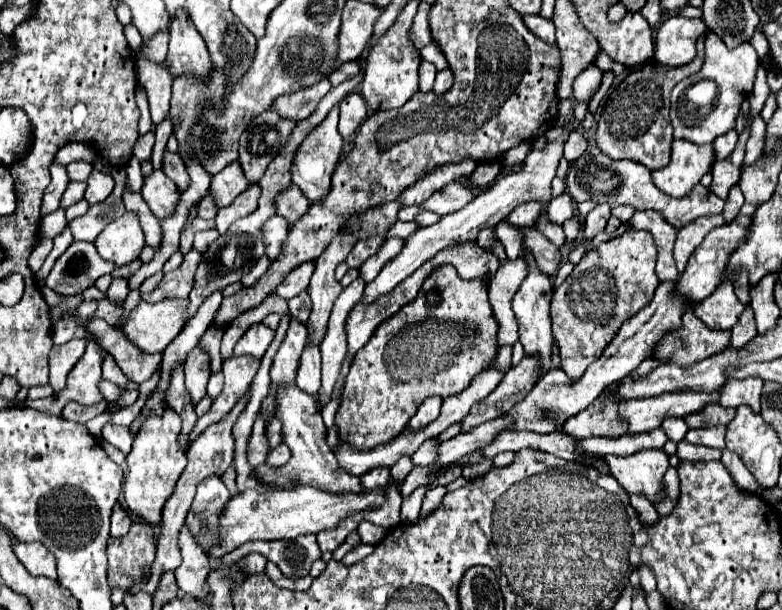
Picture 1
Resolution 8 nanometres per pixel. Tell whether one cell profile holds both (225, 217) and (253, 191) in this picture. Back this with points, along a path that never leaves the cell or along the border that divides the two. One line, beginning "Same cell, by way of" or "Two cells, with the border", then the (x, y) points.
Same cell, by way of (243, 209)

